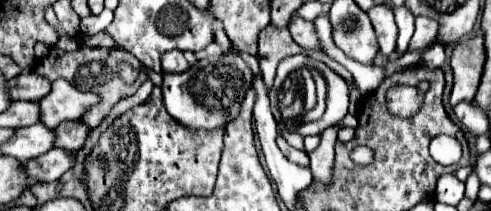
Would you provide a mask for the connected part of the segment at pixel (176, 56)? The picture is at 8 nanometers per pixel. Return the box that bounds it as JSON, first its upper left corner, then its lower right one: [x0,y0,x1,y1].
[162,51,190,73]

